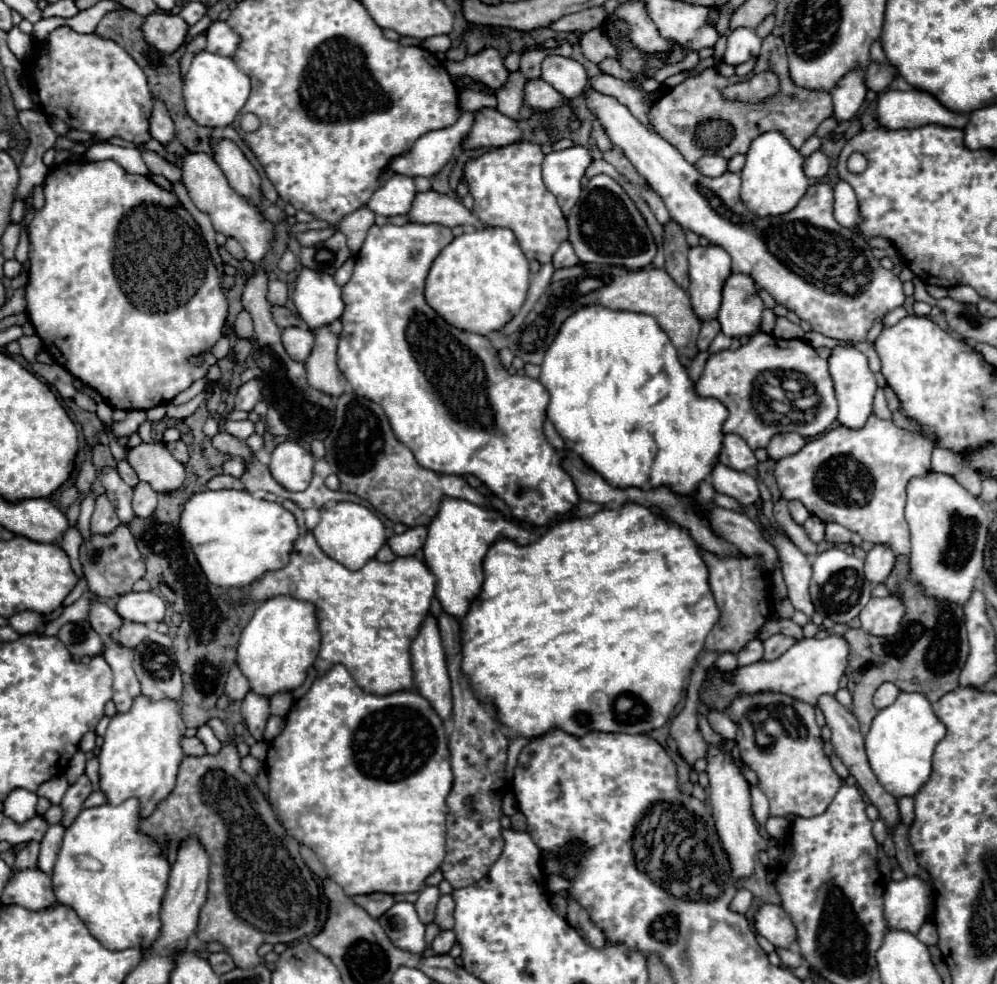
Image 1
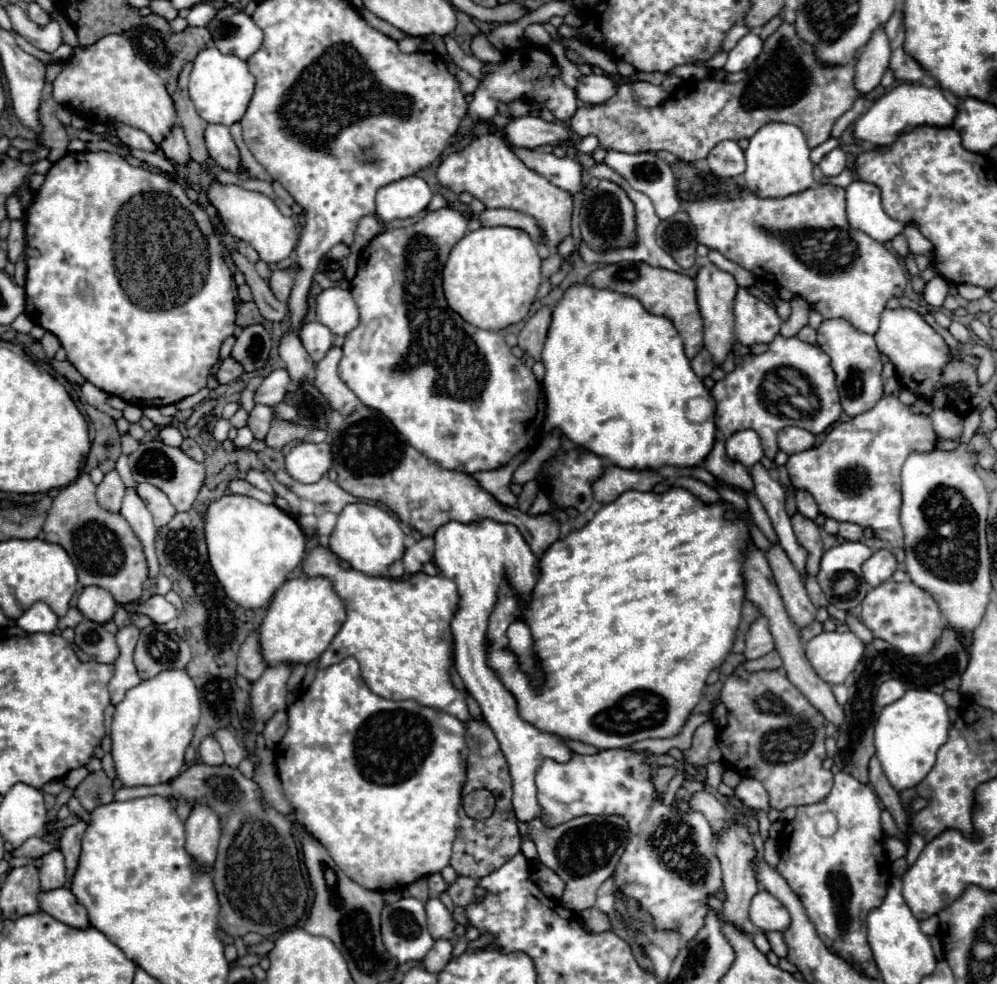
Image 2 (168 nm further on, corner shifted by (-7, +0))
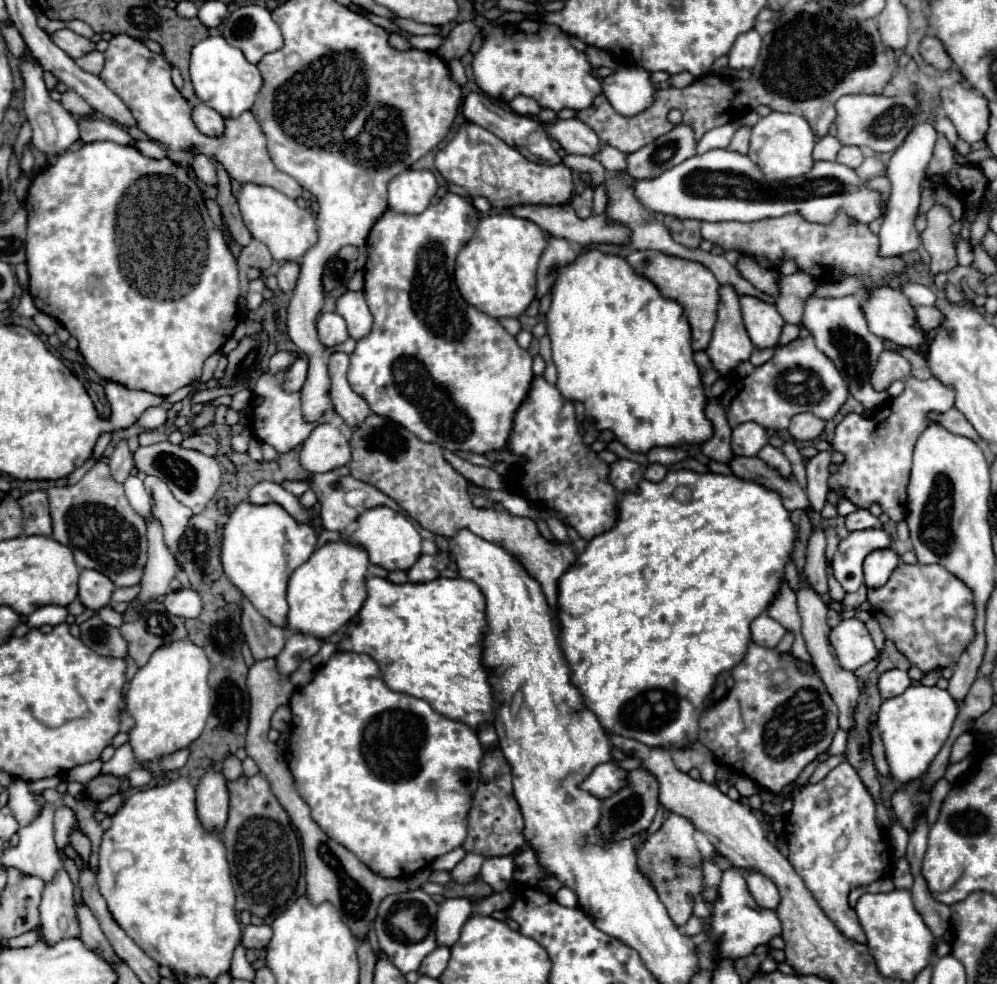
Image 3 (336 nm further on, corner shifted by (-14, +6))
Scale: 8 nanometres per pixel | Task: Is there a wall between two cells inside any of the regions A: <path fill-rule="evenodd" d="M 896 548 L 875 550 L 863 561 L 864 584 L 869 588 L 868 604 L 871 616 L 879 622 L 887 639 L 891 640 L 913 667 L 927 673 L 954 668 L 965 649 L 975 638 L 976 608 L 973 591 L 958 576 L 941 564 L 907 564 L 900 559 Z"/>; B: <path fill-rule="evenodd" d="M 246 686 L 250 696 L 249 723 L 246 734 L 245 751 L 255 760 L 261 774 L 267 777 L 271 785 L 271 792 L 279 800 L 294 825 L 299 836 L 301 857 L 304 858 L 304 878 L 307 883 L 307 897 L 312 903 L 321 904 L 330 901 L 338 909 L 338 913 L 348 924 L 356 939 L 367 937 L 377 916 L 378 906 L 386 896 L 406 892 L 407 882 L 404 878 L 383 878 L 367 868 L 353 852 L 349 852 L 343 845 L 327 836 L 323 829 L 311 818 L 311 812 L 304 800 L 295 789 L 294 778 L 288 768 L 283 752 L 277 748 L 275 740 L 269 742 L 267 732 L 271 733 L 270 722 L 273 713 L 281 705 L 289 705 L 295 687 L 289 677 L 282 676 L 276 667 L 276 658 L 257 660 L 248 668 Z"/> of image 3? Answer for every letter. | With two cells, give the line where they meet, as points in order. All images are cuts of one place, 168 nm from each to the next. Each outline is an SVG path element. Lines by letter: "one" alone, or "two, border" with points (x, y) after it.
A: two, border (901, 560), (883, 585), (869, 589)
B: one

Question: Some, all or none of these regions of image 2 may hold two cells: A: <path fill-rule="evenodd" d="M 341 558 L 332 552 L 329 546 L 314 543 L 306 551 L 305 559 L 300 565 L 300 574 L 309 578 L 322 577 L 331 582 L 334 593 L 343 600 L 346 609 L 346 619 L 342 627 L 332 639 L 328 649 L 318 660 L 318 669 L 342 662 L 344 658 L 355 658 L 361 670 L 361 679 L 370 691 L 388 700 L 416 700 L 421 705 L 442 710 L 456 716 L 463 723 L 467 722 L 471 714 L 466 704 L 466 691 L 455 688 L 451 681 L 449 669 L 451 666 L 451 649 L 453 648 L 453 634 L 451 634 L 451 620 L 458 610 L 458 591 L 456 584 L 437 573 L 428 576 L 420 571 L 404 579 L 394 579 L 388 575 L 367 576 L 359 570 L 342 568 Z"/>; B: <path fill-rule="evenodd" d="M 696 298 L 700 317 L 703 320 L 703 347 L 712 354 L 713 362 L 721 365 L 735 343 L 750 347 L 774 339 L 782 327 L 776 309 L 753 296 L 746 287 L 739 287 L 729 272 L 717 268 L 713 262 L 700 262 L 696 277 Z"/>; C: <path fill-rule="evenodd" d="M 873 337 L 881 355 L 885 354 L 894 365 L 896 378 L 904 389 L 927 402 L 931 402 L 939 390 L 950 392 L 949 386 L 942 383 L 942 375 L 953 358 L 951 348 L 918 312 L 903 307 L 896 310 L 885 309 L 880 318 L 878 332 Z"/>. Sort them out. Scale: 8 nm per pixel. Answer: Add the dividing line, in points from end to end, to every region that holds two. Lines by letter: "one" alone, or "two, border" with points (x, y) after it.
A: one
B: two, border (739, 287), (736, 290), (732, 305), (734, 317), (733, 335), (737, 341)
C: one

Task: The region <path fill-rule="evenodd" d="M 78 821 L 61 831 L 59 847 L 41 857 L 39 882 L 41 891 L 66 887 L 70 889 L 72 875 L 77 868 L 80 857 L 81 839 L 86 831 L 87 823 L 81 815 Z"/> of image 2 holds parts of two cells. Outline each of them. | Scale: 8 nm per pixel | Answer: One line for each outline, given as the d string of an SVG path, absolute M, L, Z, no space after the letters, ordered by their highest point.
M76 815L78 821L72 826L68 826L61 831L59 837L59 849L65 856L67 870L67 882L65 887L70 889L72 875L77 868L77 862L80 857L81 839L86 831L87 823L81 815Z
M59 847L41 857L39 868L39 882L41 891L53 890L65 887L67 882L67 870L65 856Z

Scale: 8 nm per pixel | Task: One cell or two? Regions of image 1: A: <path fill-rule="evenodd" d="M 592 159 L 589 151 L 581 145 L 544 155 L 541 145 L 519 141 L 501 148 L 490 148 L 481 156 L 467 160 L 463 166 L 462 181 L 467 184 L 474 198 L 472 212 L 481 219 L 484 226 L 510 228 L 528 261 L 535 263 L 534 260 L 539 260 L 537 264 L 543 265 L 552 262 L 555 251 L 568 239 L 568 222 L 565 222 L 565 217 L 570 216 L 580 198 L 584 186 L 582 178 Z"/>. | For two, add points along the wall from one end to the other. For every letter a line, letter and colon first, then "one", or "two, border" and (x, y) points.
A: two, border (544, 155), (541, 162), (542, 181), (546, 189), (556, 199), (562, 213), (566, 216)

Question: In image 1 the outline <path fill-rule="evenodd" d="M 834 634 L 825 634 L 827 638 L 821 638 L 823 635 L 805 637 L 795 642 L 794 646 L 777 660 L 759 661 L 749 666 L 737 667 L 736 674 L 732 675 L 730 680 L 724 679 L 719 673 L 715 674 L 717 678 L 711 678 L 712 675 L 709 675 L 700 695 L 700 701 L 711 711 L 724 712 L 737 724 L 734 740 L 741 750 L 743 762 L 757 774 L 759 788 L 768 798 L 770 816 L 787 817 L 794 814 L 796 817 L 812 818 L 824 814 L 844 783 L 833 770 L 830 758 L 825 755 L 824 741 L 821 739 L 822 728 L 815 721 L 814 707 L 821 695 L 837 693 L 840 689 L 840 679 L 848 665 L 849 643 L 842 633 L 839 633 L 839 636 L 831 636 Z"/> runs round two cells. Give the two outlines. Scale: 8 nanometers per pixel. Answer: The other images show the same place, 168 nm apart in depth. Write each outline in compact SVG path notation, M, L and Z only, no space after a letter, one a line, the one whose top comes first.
M827 633L827 638L819 635L813 638L803 638L795 642L781 657L773 661L759 661L749 666L736 668L736 674L731 679L724 679L717 673L717 678L707 676L705 685L700 695L700 701L704 702L711 711L724 712L733 699L742 693L757 692L781 692L787 696L797 698L807 704L815 705L817 699L823 694L835 695L840 689L840 679L845 674L850 654L849 643L842 633L839 636L831 636L835 633Z
M781 692L742 693L727 705L724 714L737 724L734 739L741 750L743 762L756 772L759 788L768 798L770 816L787 817L794 814L812 818L824 814L844 780L833 770L823 749L822 728L815 721L815 707Z

